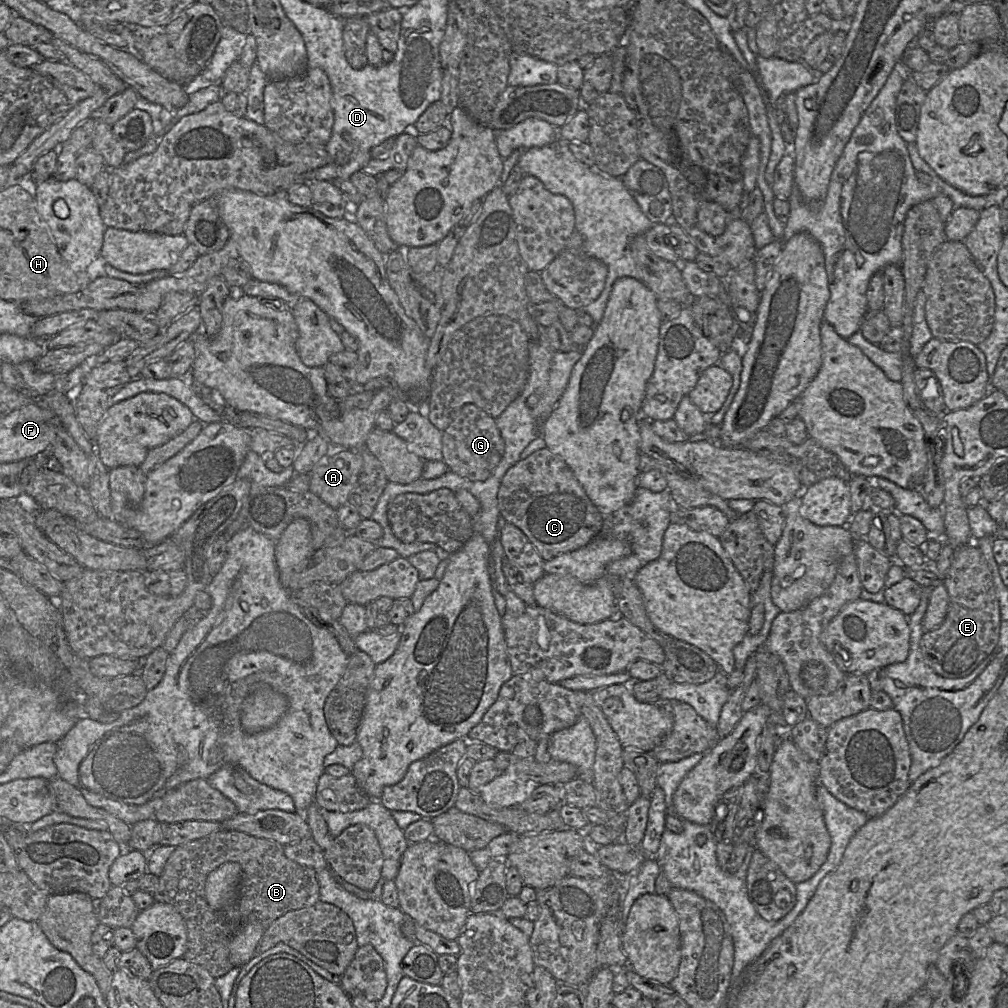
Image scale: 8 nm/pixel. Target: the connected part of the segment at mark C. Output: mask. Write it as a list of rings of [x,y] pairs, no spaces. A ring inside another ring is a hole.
[[[547,447],[520,459],[504,475],[499,491],[500,515],[518,527],[543,561],[577,550],[600,532],[603,517],[586,495],[569,466]]]

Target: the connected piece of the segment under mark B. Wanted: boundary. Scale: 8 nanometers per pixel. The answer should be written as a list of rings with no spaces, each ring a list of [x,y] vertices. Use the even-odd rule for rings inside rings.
[[[223,829],[177,846],[166,862],[159,877],[159,886],[153,894],[155,902],[174,906],[184,918],[187,950],[183,958],[204,967],[215,979],[226,975],[234,967],[229,945],[240,924],[248,918],[258,918],[266,929],[289,911],[314,905],[319,901],[319,896],[316,871],[288,859],[282,844]],[[225,862],[240,864],[241,882],[233,905],[215,911],[206,901],[205,883],[208,874]]]

